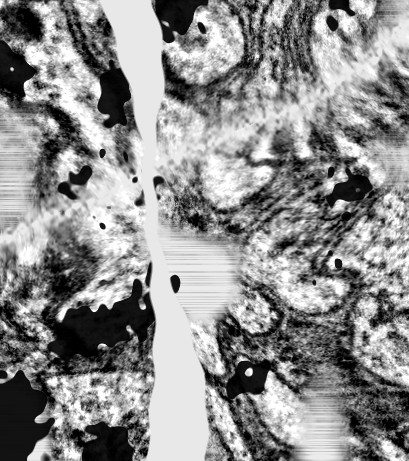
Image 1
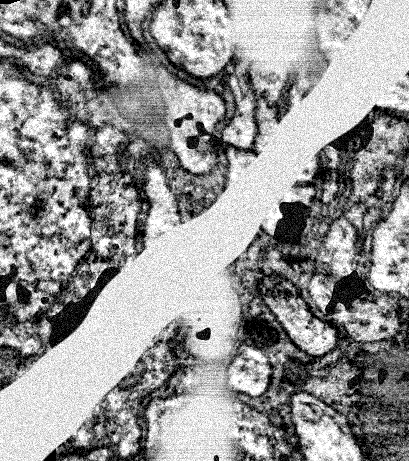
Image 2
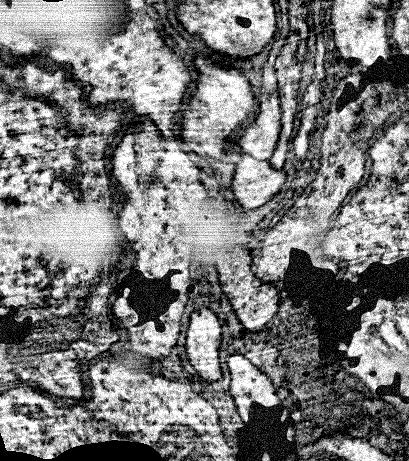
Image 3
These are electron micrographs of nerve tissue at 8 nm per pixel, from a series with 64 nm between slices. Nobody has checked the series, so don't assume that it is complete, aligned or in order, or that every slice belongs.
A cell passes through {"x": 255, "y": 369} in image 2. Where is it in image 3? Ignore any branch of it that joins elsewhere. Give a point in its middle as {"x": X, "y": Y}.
{"x": 203, "y": 332}

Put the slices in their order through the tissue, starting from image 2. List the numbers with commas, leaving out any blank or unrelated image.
2, 1, 3

